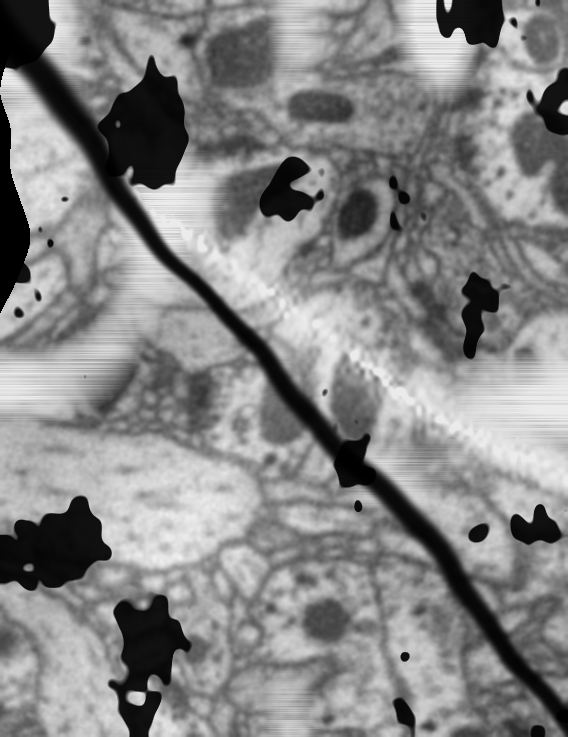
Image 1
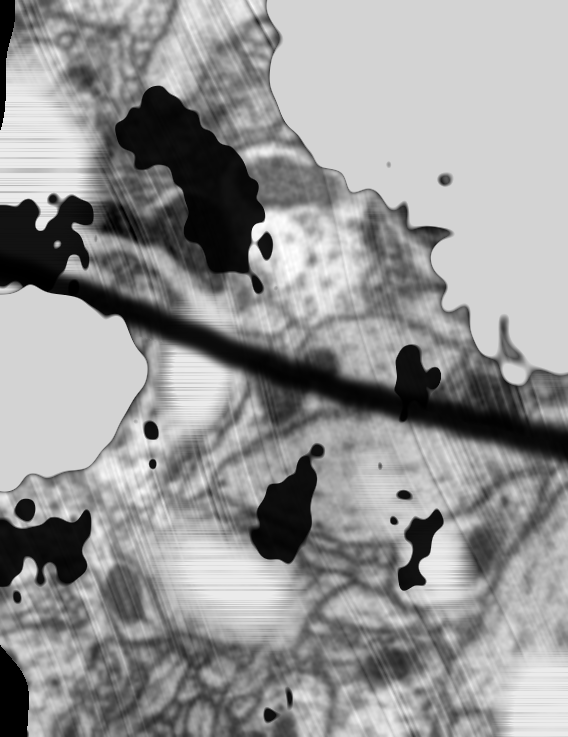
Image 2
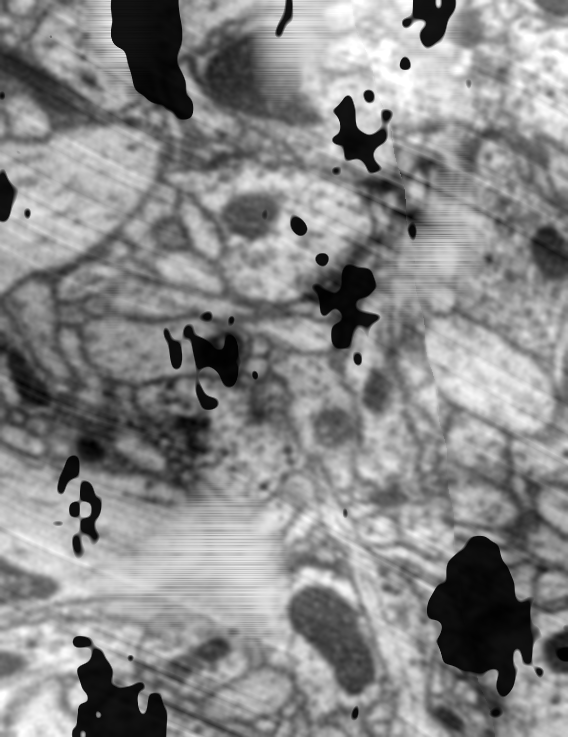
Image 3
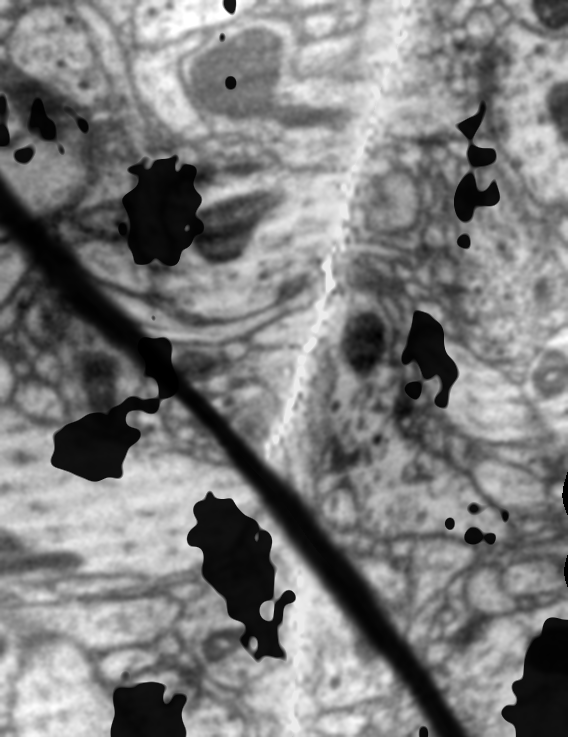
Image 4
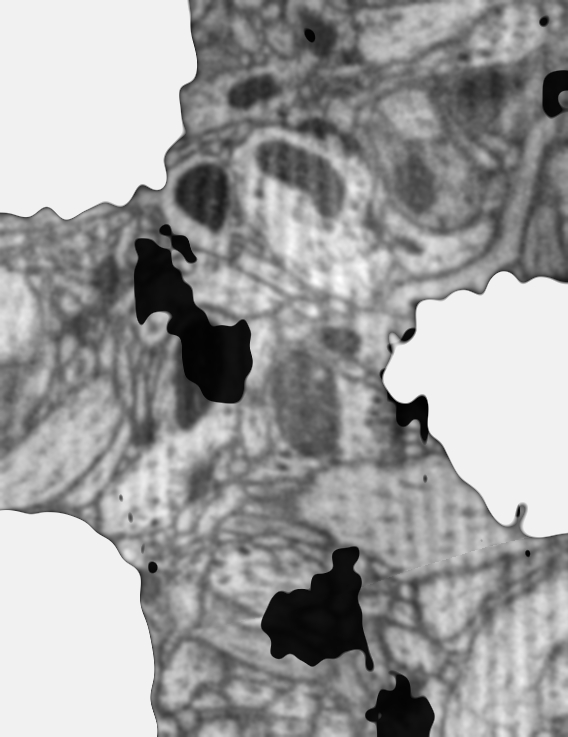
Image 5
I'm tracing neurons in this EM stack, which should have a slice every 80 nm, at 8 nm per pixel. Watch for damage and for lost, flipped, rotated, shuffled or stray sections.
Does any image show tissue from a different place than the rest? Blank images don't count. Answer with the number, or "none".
none

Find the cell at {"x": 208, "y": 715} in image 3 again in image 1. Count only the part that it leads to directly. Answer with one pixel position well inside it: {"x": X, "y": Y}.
{"x": 261, "y": 690}

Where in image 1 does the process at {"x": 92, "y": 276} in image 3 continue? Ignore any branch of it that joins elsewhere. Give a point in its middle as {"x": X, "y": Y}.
{"x": 115, "y": 247}

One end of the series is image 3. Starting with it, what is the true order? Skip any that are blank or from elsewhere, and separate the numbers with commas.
3, 4, 1, 5, 2

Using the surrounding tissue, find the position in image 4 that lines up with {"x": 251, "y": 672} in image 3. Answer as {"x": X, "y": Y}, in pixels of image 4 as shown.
{"x": 276, "y": 670}

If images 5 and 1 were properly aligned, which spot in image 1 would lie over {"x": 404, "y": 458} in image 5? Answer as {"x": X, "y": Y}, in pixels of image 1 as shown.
{"x": 183, "y": 438}

